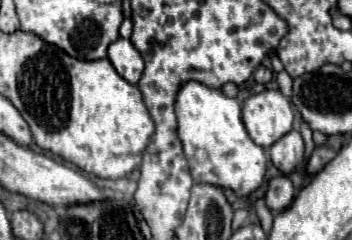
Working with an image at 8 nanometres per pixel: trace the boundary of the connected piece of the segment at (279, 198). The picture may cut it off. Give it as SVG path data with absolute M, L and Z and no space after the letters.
M286 176L270 180L266 190L266 206L270 210L282 212L292 204L292 200L294 200L294 186Z

